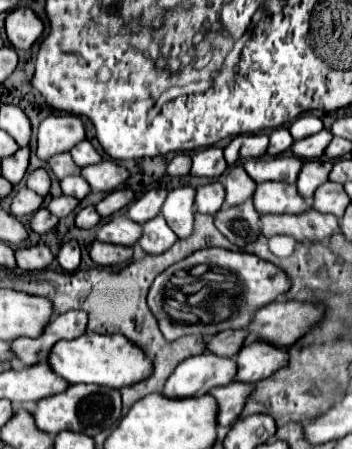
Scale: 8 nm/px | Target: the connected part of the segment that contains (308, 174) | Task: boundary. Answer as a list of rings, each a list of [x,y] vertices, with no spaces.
[[[308,159],[308,161],[304,161],[302,171],[298,175],[298,181],[296,181],[296,187],[298,187],[298,193],[304,197],[304,201],[308,205],[312,205],[314,191],[322,183],[328,181],[330,169],[332,169],[332,161],[328,161],[328,159]]]

